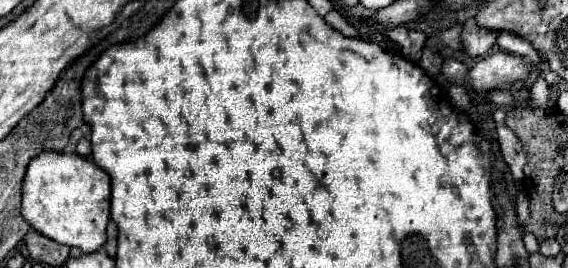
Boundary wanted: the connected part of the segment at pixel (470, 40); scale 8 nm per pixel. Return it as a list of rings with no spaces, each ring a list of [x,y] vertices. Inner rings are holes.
[[[467,19],[465,21],[465,27],[463,27],[463,45],[465,45],[467,55],[479,57],[479,55],[489,53],[491,47],[495,45],[497,35],[499,35],[497,31],[481,29],[481,27],[475,25],[473,19]]]

